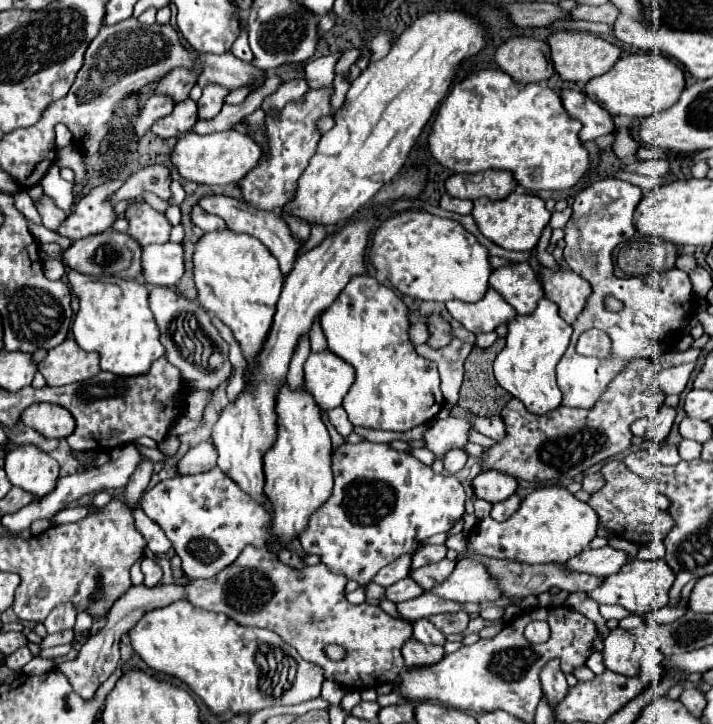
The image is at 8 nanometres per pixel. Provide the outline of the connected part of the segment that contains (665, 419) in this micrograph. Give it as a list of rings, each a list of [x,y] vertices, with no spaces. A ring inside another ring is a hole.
[[[662,405],[658,415],[656,415],[656,421],[652,421],[652,425],[648,427],[646,439],[654,439],[654,443],[664,443],[668,433],[670,433],[670,429],[672,429],[674,417],[676,417],[676,411],[672,407]]]

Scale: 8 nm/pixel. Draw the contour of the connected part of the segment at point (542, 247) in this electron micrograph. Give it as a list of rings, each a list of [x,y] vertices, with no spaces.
[[[546,227],[546,231],[542,233],[542,239],[540,239],[540,243],[538,243],[538,259],[540,259],[540,263],[542,265],[546,265],[546,267],[560,267],[556,261],[554,261],[554,257],[550,255],[550,253],[546,253],[546,247],[548,247],[548,241],[550,241],[550,235],[552,235],[552,229],[550,227]]]

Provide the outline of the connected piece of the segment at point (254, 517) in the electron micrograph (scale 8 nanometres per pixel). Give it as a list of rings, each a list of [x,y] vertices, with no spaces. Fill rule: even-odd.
[[[218,467],[198,475],[178,475],[160,481],[142,497],[142,509],[164,529],[176,555],[182,559],[182,571],[190,579],[218,575],[236,561],[244,545],[266,547],[266,521],[270,521],[270,513]]]

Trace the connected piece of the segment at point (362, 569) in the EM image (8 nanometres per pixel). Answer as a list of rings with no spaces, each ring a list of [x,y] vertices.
[[[342,443],[332,455],[332,473],[332,497],[330,501],[326,501],[322,509],[318,509],[314,521],[310,521],[306,533],[302,533],[300,543],[306,553],[320,555],[322,563],[326,563],[330,569],[346,573],[348,579],[354,579],[360,585],[372,581],[374,573],[392,563],[396,557],[418,549],[418,545],[426,541],[430,535],[452,529],[454,523],[464,515],[466,493],[454,475],[436,475],[422,461],[406,453],[398,453],[384,443]]]

